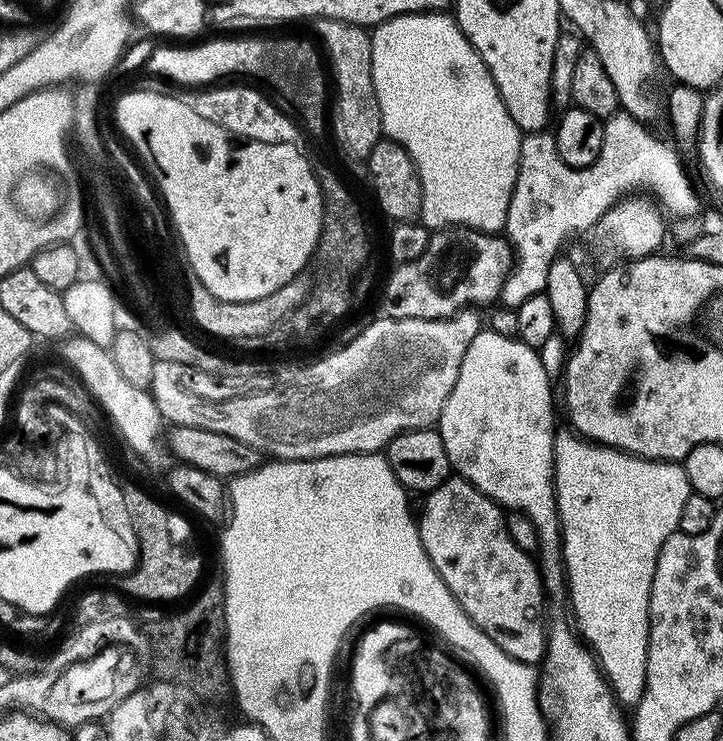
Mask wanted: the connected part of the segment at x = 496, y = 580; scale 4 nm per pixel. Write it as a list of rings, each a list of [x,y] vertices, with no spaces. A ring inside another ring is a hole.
[[[453,474],[442,482],[432,492],[423,497],[424,513],[418,516],[418,527],[422,546],[442,582],[454,594],[458,606],[510,658],[518,658],[523,664],[539,665],[544,658],[544,651],[548,645],[548,624],[544,620],[544,600],[546,593],[544,581],[540,578],[540,565],[529,553],[518,546],[514,546],[514,538],[510,538],[508,527],[504,521],[505,509],[495,500],[482,494],[471,482],[459,474]]]

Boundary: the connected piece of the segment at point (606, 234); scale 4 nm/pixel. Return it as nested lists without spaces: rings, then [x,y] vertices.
[[[630,194],[619,200],[591,230],[594,258],[600,269],[607,270],[623,260],[631,262],[657,253],[666,234],[664,220],[663,209],[649,195]]]

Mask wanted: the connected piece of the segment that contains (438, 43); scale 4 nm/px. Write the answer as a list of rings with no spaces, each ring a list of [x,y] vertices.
[[[443,11],[438,12],[413,12],[406,16],[393,16],[382,24],[375,25],[372,37],[372,77],[374,78],[374,90],[380,107],[382,118],[382,132],[389,140],[395,140],[401,144],[412,156],[416,164],[416,173],[420,175],[422,186],[422,206],[420,207],[419,219],[425,228],[439,230],[449,226],[463,226],[476,228],[480,232],[500,234],[504,232],[506,214],[510,206],[510,198],[514,190],[514,182],[520,165],[520,137],[522,135],[519,126],[510,118],[502,98],[498,94],[498,86],[494,86],[494,78],[490,70],[482,62],[482,58],[470,46],[470,42],[462,34],[462,30],[456,24],[451,15]]]

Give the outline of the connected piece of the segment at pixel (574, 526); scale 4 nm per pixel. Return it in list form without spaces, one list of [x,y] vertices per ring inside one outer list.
[[[561,431],[556,437],[554,446],[556,455],[556,505],[560,515],[560,538],[562,541],[562,559],[564,562],[564,575],[566,577],[566,596],[572,599],[572,616],[574,627],[581,640],[592,649],[601,669],[613,692],[621,701],[639,701],[644,693],[644,679],[646,678],[646,658],[648,657],[648,599],[650,598],[650,586],[654,582],[654,570],[658,562],[658,554],[662,546],[669,538],[676,535],[682,518],[682,505],[686,498],[693,492],[690,482],[686,478],[686,470],[683,463],[670,460],[644,460],[641,456],[631,456],[629,452],[623,452],[621,448],[607,448],[605,444],[598,444],[591,440],[585,440],[579,434],[571,431]]]

